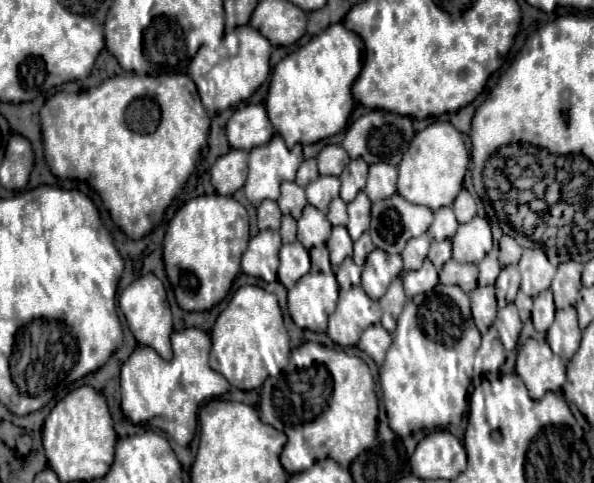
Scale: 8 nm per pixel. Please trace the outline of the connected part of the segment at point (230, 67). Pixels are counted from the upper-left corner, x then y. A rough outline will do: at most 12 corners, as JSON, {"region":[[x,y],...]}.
{"region":[[251,26],[189,64],[209,114],[267,80],[269,40]]}

